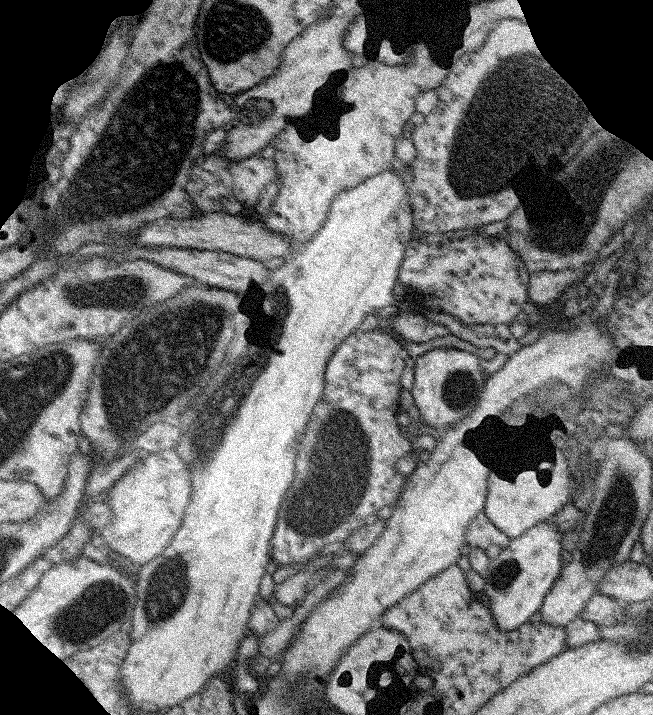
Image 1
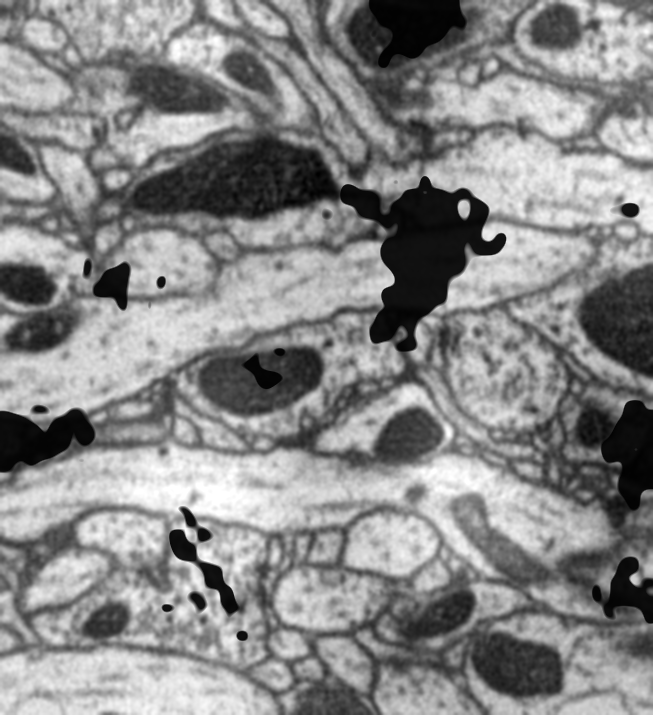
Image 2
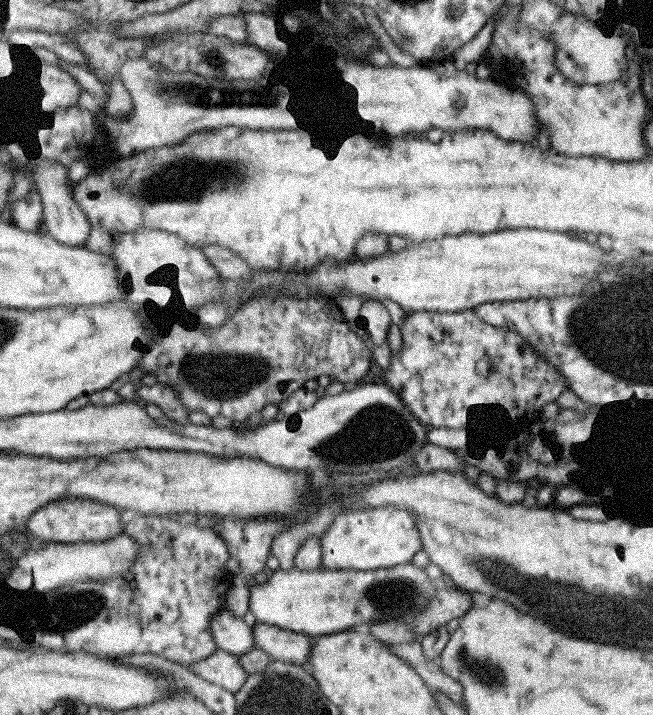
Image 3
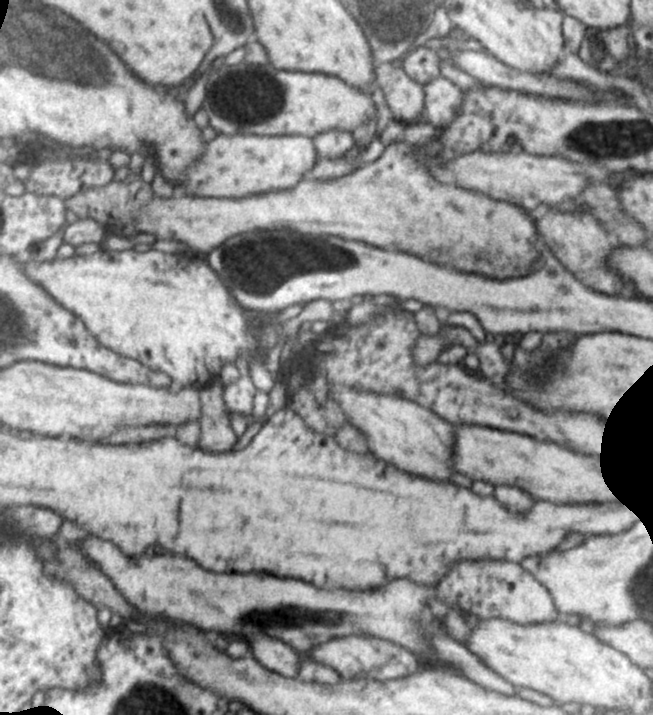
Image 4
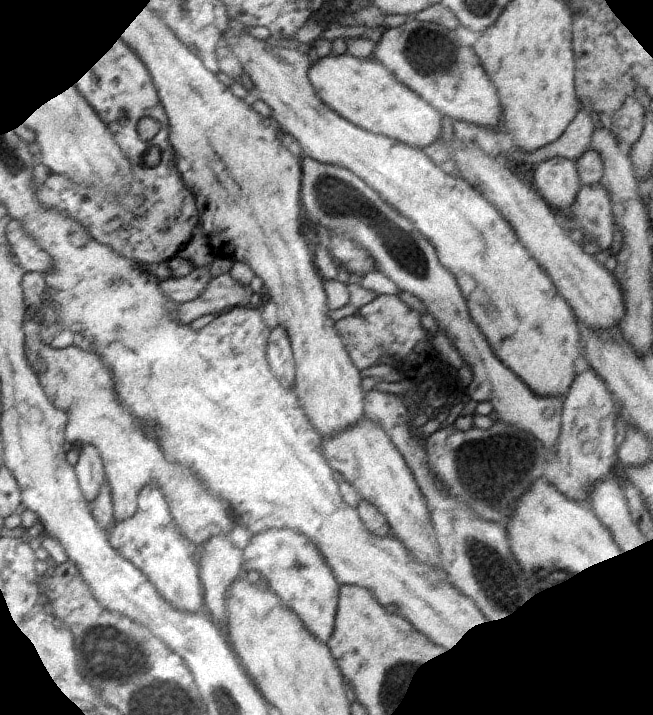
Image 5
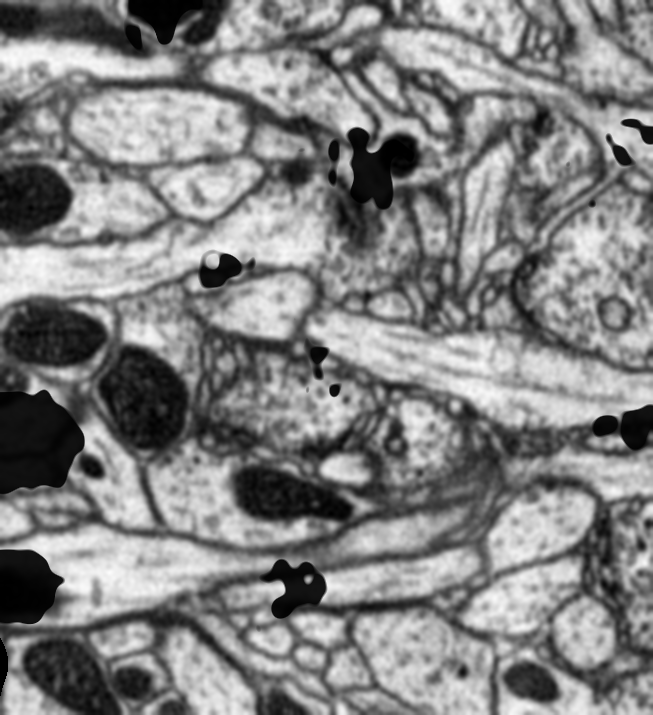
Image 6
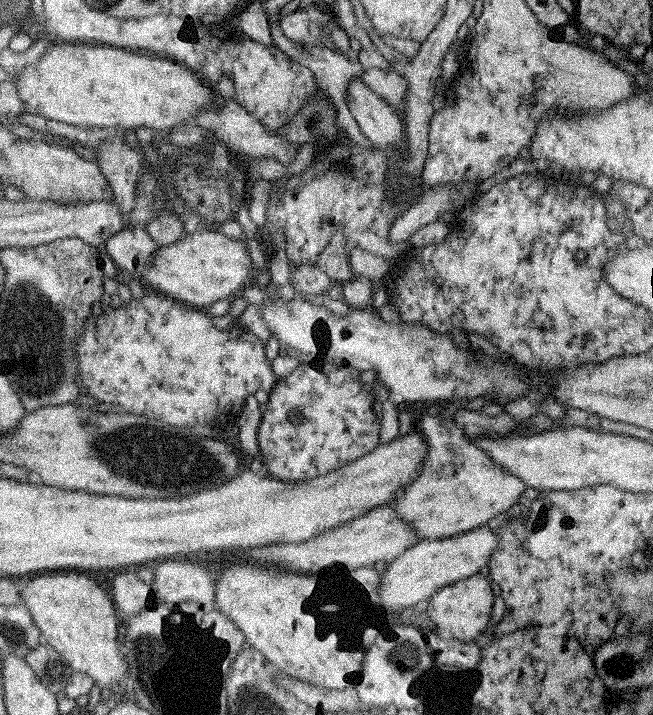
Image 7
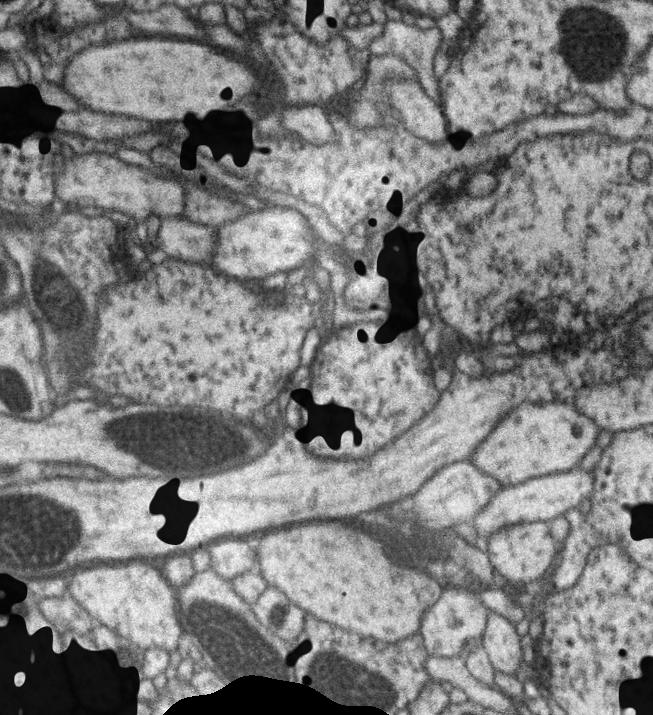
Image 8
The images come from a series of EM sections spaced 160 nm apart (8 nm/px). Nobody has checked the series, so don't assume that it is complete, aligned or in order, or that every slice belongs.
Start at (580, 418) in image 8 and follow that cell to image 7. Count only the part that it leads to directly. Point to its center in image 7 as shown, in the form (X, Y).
(460, 489)

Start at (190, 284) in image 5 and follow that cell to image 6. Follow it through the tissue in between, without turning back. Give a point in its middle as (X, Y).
(511, 256)

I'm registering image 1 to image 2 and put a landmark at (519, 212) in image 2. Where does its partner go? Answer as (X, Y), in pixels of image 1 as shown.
(355, 169)

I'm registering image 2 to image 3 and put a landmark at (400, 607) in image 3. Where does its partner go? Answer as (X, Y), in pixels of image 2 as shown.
(438, 608)

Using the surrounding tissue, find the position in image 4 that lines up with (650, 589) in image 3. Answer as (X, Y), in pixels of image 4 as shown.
(10, 72)

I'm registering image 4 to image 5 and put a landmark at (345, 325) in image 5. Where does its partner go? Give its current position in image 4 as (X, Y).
(347, 354)

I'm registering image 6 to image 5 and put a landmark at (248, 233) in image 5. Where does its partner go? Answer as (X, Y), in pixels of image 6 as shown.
(487, 353)

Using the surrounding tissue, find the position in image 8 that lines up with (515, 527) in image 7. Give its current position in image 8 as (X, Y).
(568, 470)

